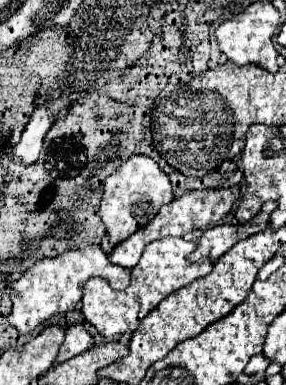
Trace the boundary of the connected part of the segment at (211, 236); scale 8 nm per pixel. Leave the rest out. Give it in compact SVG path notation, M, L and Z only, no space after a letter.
M219 224L213 228L207 228L203 232L203 236L197 242L195 252L191 254L191 258L201 260L201 258L209 258L211 262L215 262L217 258L221 258L233 244L237 244L239 240L245 240L253 234L261 232L261 226L257 224Z

